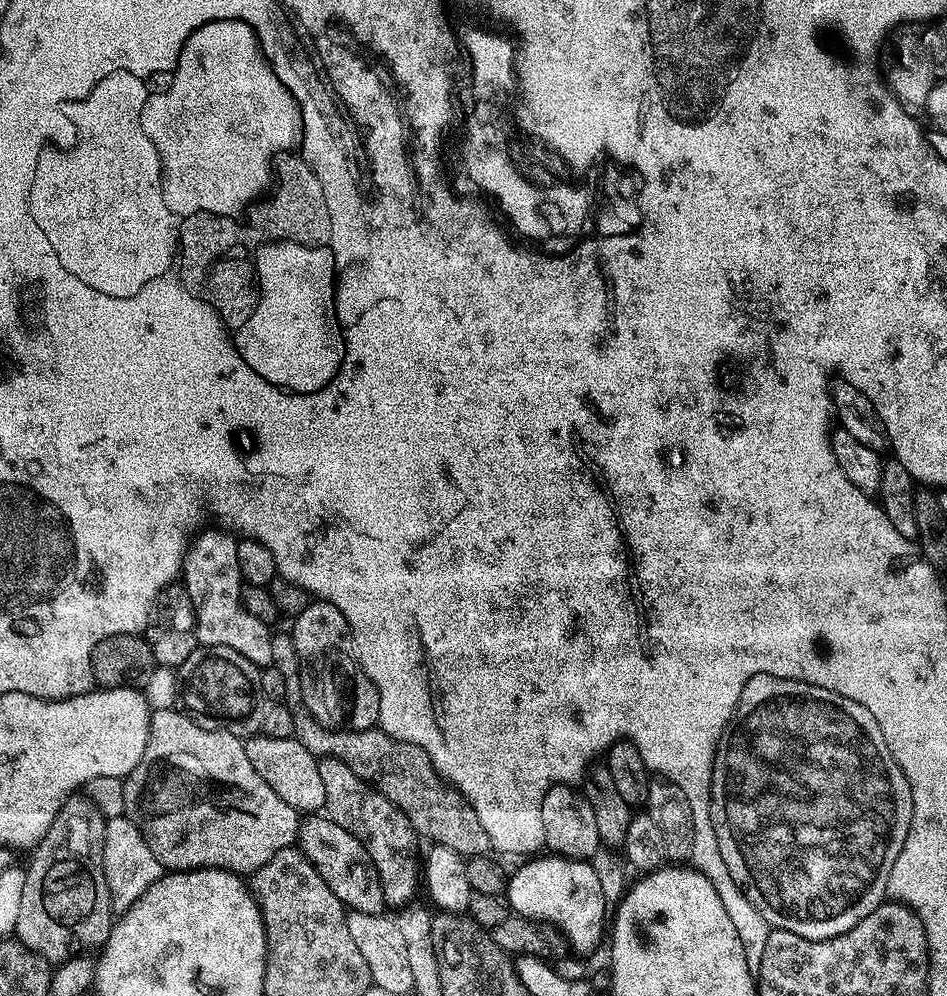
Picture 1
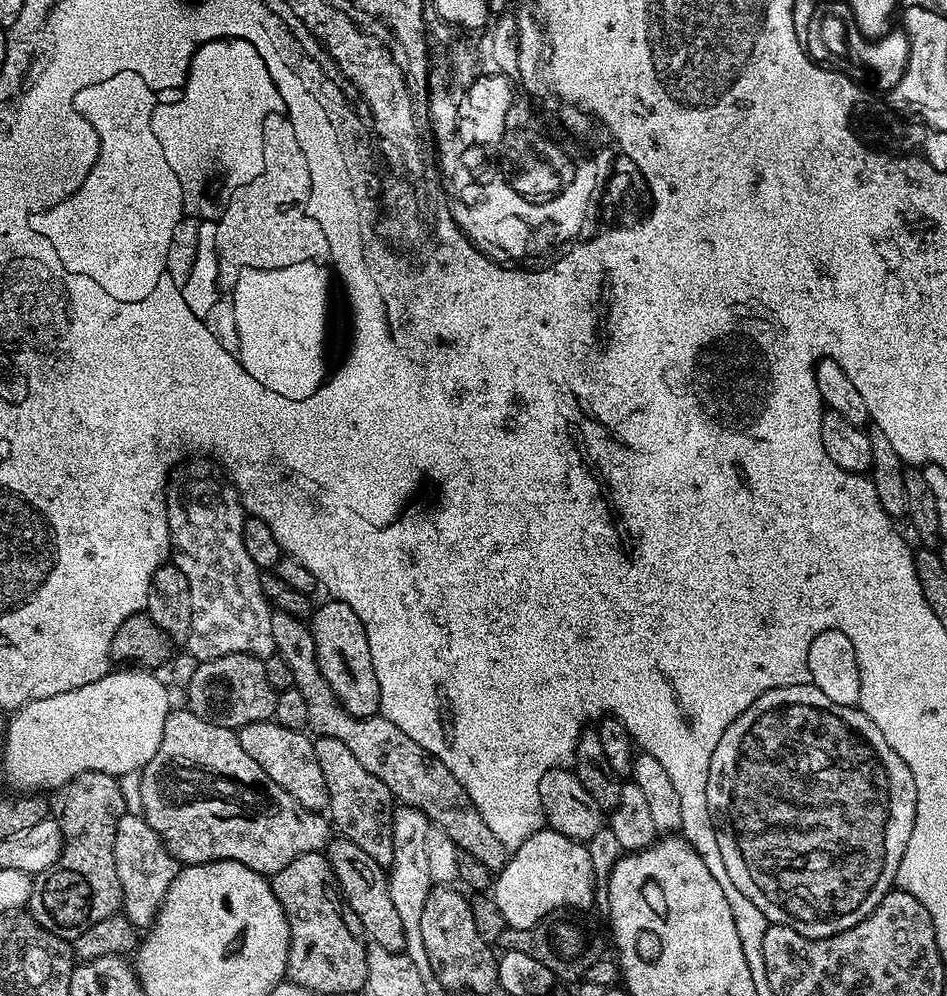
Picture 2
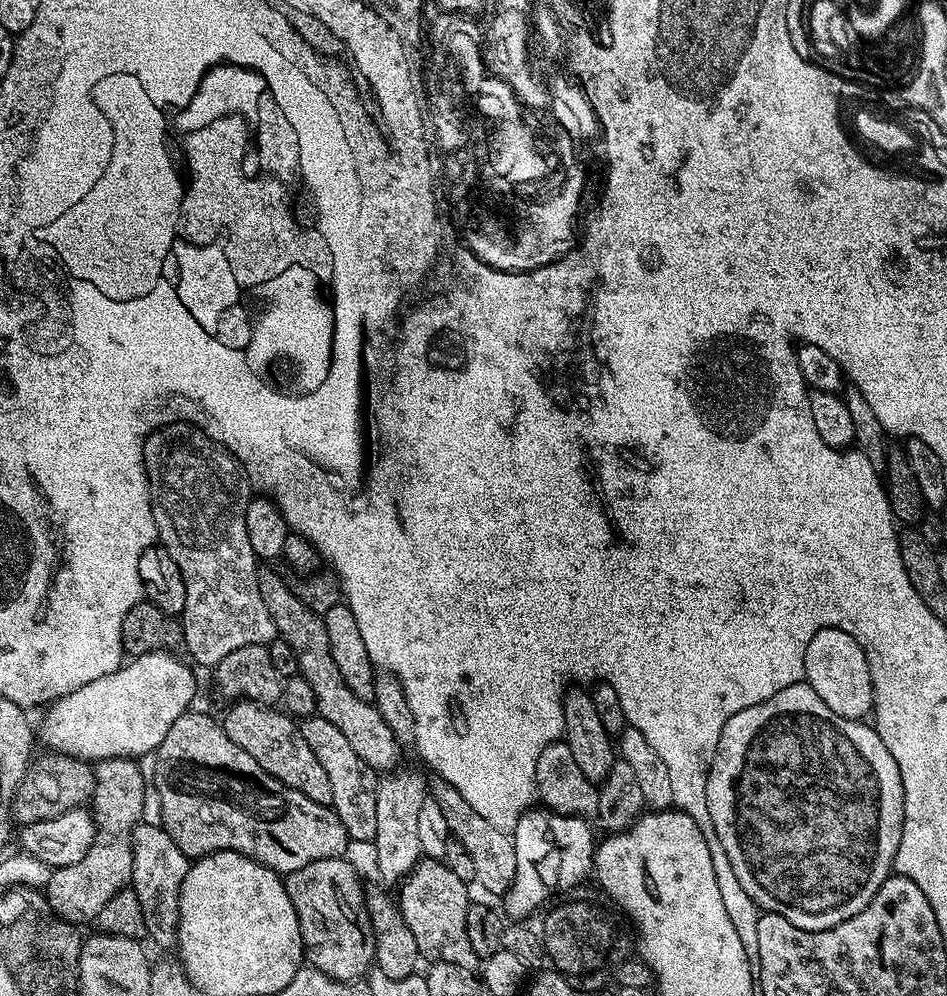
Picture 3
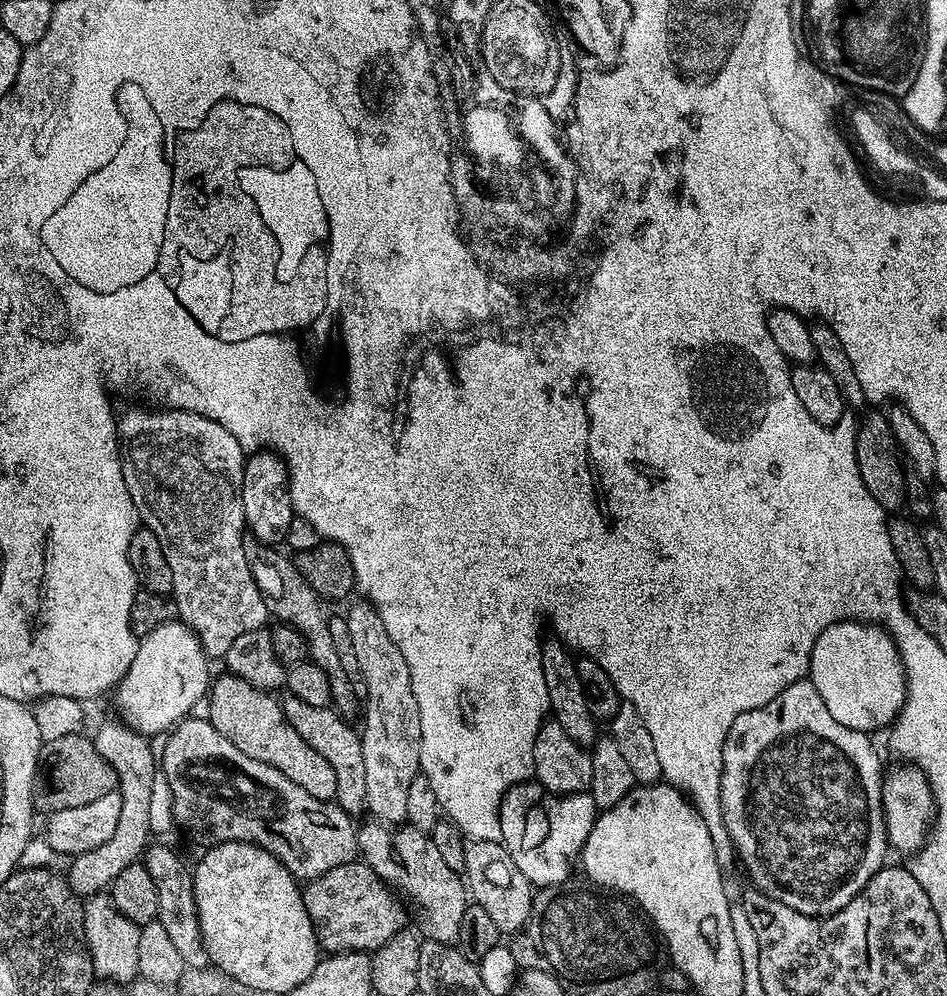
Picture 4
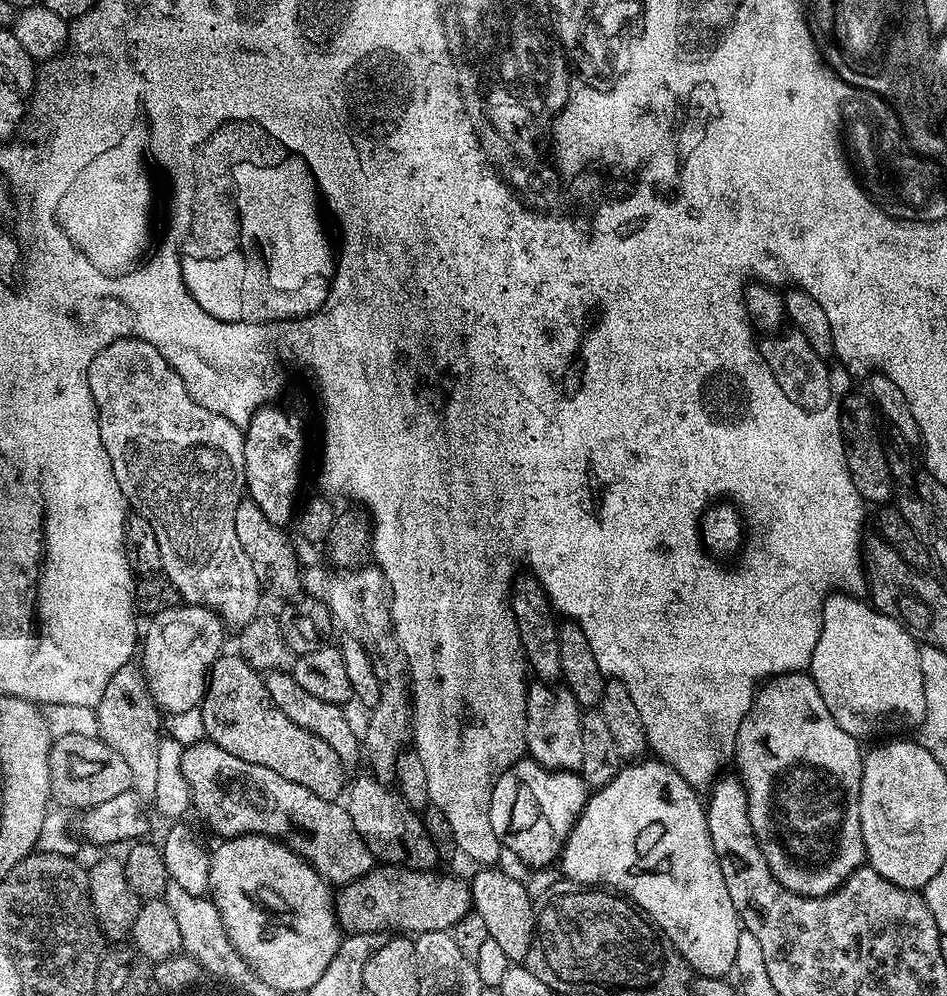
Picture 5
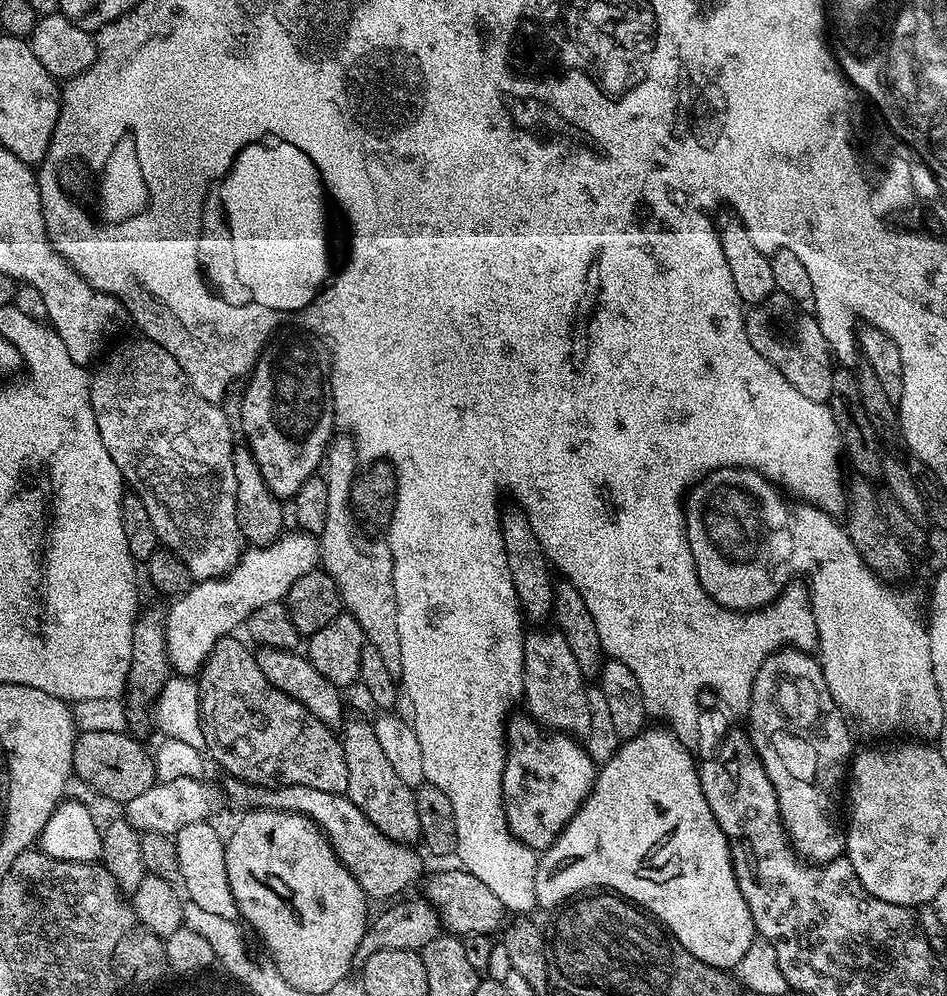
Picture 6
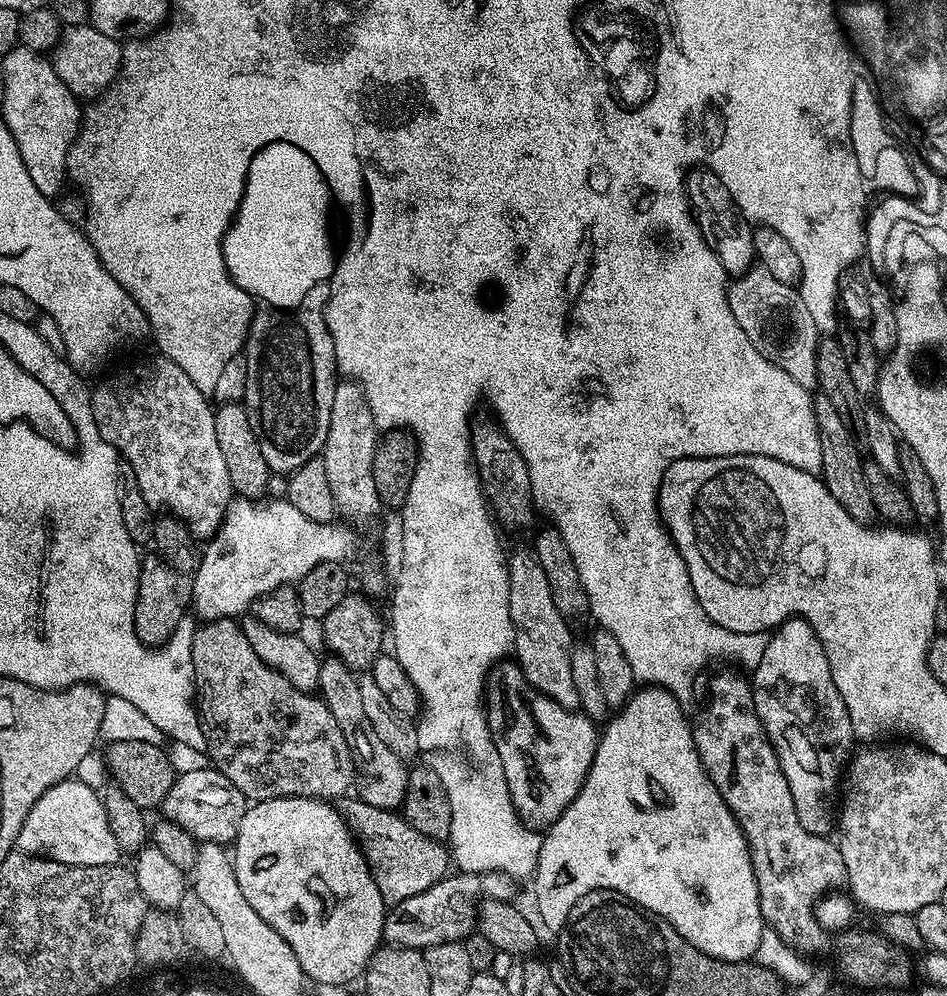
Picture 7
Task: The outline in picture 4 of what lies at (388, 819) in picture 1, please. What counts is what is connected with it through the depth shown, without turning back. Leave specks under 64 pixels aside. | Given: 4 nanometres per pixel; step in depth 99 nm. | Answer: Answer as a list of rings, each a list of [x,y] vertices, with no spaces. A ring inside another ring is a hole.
[[[291,694],[285,695],[282,700],[282,707],[290,726],[298,730],[298,735],[303,740],[314,746],[318,754],[330,762],[334,769],[334,778],[338,781],[338,790],[334,803],[350,817],[359,817],[358,814],[367,809],[366,802],[366,758],[362,758],[362,742],[360,732],[352,729],[347,724],[345,717],[337,712],[332,706],[310,706],[302,702],[302,698]]]

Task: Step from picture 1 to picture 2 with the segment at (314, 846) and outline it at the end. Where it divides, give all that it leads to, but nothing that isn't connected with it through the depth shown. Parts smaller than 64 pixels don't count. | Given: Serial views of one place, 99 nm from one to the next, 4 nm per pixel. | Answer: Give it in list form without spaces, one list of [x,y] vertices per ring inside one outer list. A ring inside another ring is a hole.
[[[332,838],[328,841],[326,855],[334,870],[334,878],[340,887],[344,900],[358,914],[358,922],[362,922],[365,937],[391,952],[404,952],[406,930],[402,930],[402,918],[398,918],[398,909],[390,898],[388,874],[380,867],[362,846],[354,846],[354,842],[343,838]]]

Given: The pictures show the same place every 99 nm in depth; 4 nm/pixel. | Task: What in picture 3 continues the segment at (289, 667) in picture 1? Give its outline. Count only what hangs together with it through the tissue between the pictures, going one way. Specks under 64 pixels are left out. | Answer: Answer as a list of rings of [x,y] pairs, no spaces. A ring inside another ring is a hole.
[[[264,566],[257,571],[258,590],[262,594],[262,602],[266,602],[266,610],[270,610],[270,618],[274,618],[277,637],[285,640],[294,650],[294,658],[298,658],[298,675],[310,682],[314,690],[314,702],[316,703],[316,715],[326,718],[341,734],[350,741],[350,746],[371,768],[377,773],[384,774],[395,769],[401,763],[401,741],[386,726],[386,720],[378,711],[375,703],[370,700],[358,698],[350,686],[346,686],[342,673],[334,663],[334,656],[330,654],[330,638],[326,635],[324,617],[302,602],[297,594],[294,594],[291,583],[284,581],[276,572],[271,572],[271,567]],[[436,778],[430,784],[430,796],[438,802],[438,807],[442,809],[442,815],[446,818],[451,839],[462,842],[474,862],[476,871],[475,883],[481,884],[488,892],[493,892],[496,898],[503,897],[504,893],[512,887],[516,877],[516,841],[509,833],[498,830],[498,826],[490,826],[466,798],[462,798],[455,786],[450,782]]]

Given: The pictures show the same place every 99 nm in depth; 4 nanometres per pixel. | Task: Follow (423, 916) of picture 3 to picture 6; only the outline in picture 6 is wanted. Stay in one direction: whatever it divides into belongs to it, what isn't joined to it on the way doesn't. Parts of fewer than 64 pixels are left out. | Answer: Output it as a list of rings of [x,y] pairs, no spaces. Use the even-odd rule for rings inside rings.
[[[345,719],[342,725],[342,743],[346,754],[346,770],[348,771],[347,798],[366,814],[366,818],[399,844],[416,846],[421,843],[420,827],[418,826],[418,806],[413,788],[406,786],[398,773],[390,767],[386,753],[378,743],[378,734],[374,734],[371,723],[366,719]]]

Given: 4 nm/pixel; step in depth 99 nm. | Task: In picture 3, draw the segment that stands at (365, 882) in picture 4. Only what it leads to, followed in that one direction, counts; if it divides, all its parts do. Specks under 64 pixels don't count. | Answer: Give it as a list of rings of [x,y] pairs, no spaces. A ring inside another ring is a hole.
[[[344,856],[322,858],[318,862],[310,862],[310,866],[302,866],[302,870],[287,873],[283,882],[286,894],[290,894],[290,902],[294,902],[294,910],[298,914],[305,961],[335,980],[361,979],[373,967],[376,959],[376,939],[372,933],[366,903],[366,888],[360,885],[360,876],[356,873],[355,866]]]

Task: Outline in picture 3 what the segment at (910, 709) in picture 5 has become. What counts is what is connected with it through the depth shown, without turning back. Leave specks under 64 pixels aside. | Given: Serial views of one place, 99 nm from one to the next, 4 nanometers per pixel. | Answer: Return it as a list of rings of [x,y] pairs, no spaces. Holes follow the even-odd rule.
[[[823,628],[814,638],[810,638],[810,646],[806,650],[806,666],[804,680],[834,710],[834,714],[842,714],[842,718],[864,720],[873,711],[872,667],[866,662],[866,654],[854,638],[837,628]]]

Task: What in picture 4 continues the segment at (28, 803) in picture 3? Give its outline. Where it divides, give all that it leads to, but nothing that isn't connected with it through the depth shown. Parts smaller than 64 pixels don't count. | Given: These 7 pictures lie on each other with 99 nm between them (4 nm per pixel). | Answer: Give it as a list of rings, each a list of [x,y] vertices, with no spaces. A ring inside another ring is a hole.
[[[84,734],[45,743],[41,747],[40,759],[43,761],[43,778],[37,785],[34,804],[44,814],[70,810],[74,806],[86,806],[86,802],[98,802],[98,798],[106,798],[106,794],[117,791],[114,766],[110,766],[110,762],[98,754],[95,739],[88,737],[87,740]]]

